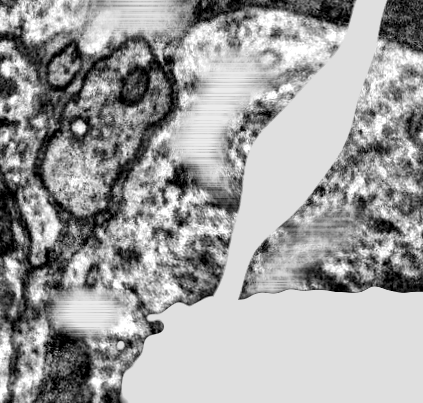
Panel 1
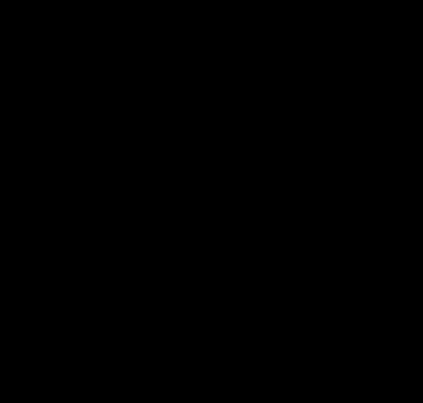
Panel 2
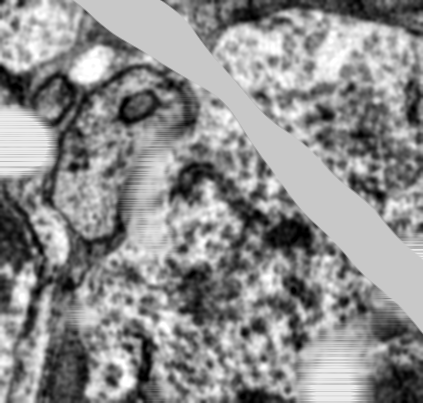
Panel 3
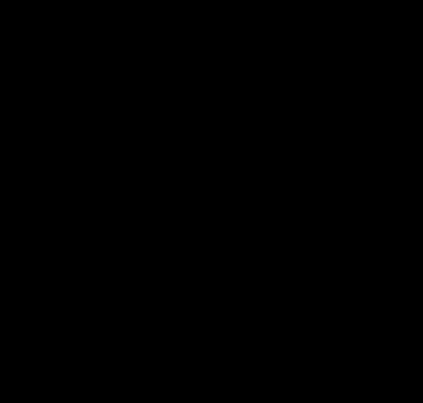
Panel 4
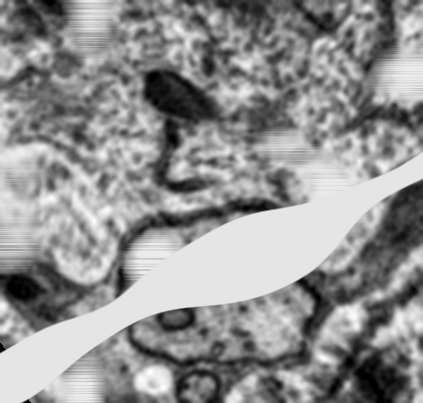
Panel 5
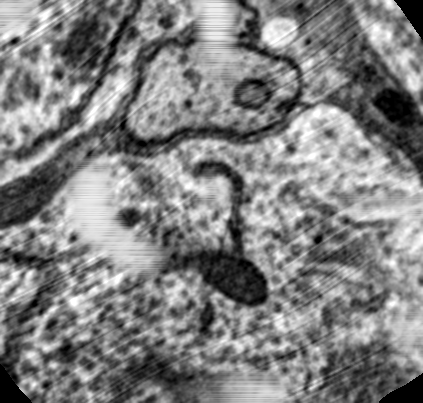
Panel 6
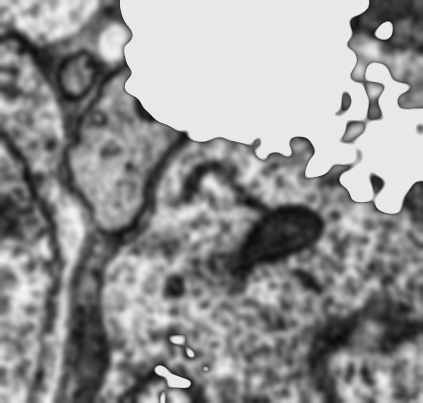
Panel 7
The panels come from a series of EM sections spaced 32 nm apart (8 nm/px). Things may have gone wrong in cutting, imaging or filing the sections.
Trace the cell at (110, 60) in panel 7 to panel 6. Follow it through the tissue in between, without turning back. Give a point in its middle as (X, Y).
(278, 33)

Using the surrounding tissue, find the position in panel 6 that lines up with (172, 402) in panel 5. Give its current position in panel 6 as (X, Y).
(263, 8)

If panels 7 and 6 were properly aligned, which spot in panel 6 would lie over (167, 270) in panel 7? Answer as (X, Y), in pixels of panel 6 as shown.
(136, 202)

